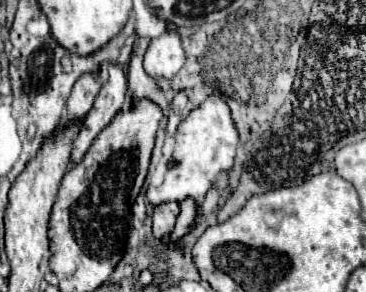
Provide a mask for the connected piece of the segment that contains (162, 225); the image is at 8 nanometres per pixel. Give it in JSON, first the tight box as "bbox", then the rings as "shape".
{"bbox":[152,201,178,229],"shape":[[[170,201],[170,203],[162,203],[158,207],[154,207],[152,213],[152,229],[172,229],[174,227],[174,219],[178,217],[178,203]]]}

